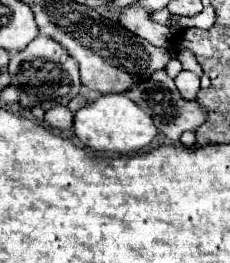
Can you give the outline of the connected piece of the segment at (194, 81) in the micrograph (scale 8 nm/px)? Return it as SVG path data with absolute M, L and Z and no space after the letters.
M181 71L177 77L175 77L175 85L179 89L179 93L185 97L185 99L195 99L197 91L199 91L199 77L191 71Z

